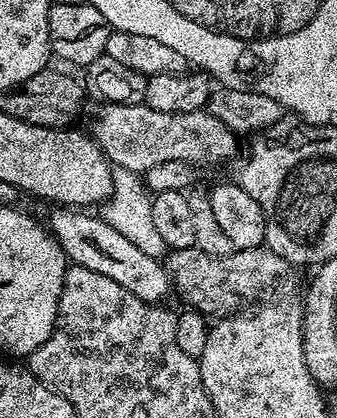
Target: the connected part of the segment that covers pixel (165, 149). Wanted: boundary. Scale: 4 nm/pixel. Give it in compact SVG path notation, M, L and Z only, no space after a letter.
M104 104L100 109L103 110L89 128L90 136L112 166L136 174L166 161L186 161L192 167L219 165L239 149L234 130L221 123L221 119L214 117L206 108L188 113L166 113L153 111L145 104Z

